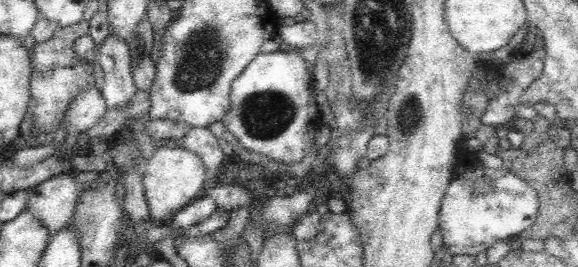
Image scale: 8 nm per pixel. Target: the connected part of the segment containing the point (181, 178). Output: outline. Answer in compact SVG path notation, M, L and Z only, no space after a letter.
M167 145L157 146L146 160L138 166L143 175L145 199L153 222L166 224L175 217L187 204L202 193L206 180L206 168L202 160L192 152L179 147Z

